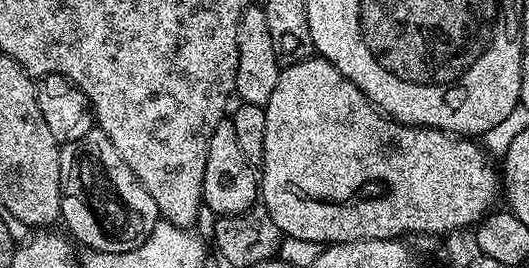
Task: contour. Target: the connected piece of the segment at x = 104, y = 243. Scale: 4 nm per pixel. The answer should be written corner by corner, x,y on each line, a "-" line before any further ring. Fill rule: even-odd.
94,126
83,138
72,140
61,148
59,158
59,178
61,179
61,220
69,227
68,235
78,245
86,244
86,249
95,252
126,252
143,246
143,242
155,230
159,213
155,206
155,198
143,190
143,182
135,178
131,166
123,162
119,150
111,146
111,138

